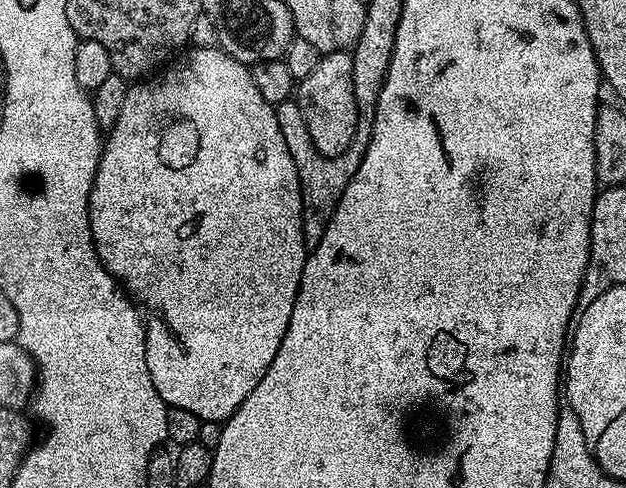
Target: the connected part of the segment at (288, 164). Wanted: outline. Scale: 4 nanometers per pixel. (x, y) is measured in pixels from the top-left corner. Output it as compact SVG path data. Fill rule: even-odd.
M219 46L192 47L191 49L185 50L175 61L169 62L159 73L153 74L143 81L133 82L131 86L129 86L128 92L126 93L126 101L122 104L122 113L118 113L118 121L114 121L114 125L107 132L106 138L102 143L100 164L96 170L94 185L88 198L88 227L92 230L92 240L96 246L96 252L100 258L101 265L116 278L117 284L119 284L123 290L127 291L129 296L131 296L145 312L148 310L153 311L156 315L160 315L160 319L151 320L149 318L146 323L144 333L146 369L150 369L150 381L154 381L154 389L158 389L158 397L162 397L162 401L168 404L169 407L187 409L190 413L194 413L194 417L198 417L206 423L223 424L224 420L229 419L229 417L236 412L238 405L242 405L242 401L246 401L246 397L250 397L254 385L258 385L258 381L262 381L266 369L270 369L270 361L274 361L274 353L278 353L278 345L282 345L282 337L286 337L286 325L290 325L290 313L294 309L294 301L296 300L298 285L302 277L302 269L304 268L304 260L306 258L303 210L304 206L302 205L302 197L300 196L300 182L298 181L298 173L294 169L294 157L290 157L286 140L282 138L282 129L278 129L276 108L273 104L266 101L266 97L262 97L262 93L258 93L258 89L254 85L254 77L252 76L249 64L230 57L227 53L220 50Z

